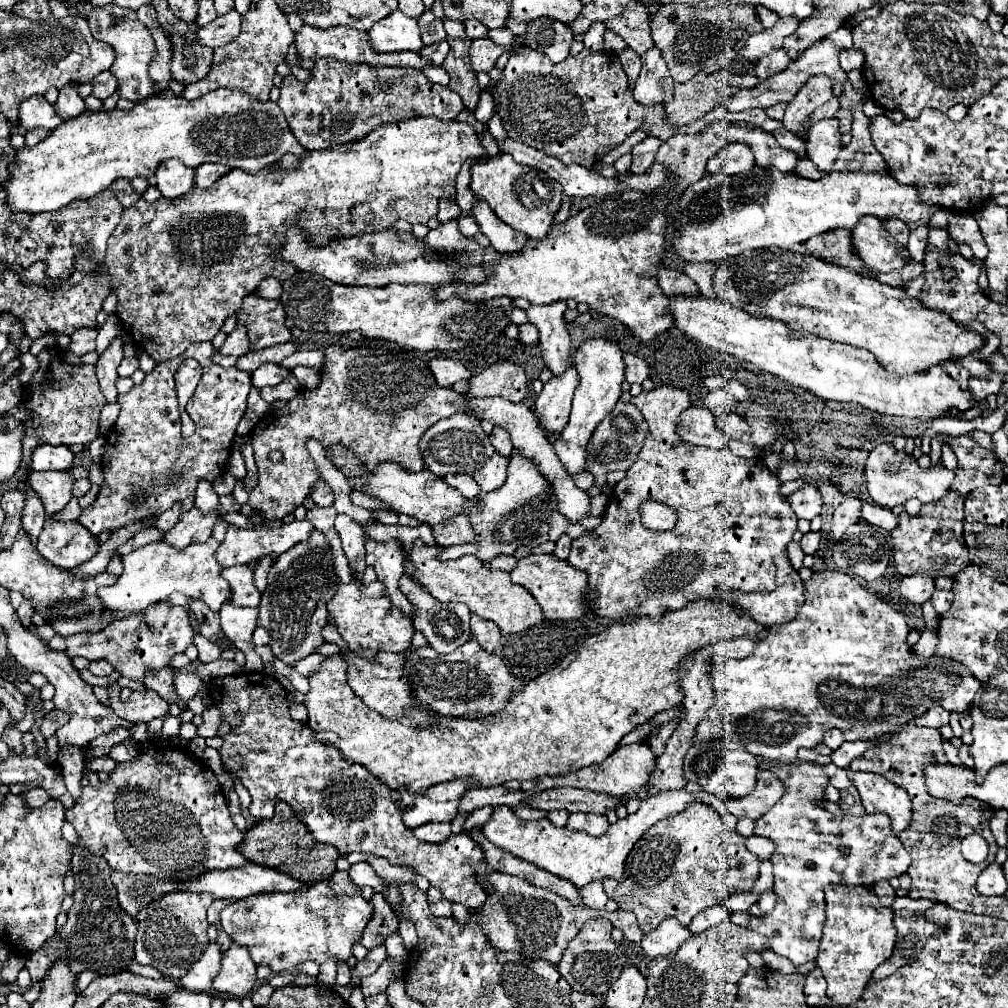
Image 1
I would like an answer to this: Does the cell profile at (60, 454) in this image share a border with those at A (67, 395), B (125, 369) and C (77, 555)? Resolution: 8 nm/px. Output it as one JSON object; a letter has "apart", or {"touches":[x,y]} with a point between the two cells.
{"A":{"touches":[43,444]},"B":"apart","C":"apart"}

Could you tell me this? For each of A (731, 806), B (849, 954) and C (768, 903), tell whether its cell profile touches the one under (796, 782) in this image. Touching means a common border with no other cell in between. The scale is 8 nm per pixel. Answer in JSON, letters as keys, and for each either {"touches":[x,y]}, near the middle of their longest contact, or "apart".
{"A":{"touches":[780,797]},"B":{"touches":[825,910]},"C":{"touches":[775,904]}}

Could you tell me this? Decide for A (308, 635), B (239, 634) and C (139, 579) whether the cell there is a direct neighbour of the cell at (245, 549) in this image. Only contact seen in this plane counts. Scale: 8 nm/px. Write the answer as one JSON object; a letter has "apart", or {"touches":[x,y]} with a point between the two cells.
{"A":{"touches":[297,544]},"B":"apart","C":{"touches":[216,557]}}

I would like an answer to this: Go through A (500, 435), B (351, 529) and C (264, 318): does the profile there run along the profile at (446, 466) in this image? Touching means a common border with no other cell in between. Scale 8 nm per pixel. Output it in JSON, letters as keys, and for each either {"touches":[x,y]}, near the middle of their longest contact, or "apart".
{"A":{"touches":[492,443]},"B":"apart","C":"apart"}

